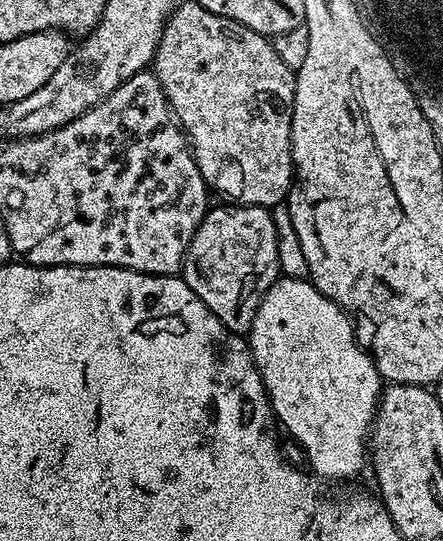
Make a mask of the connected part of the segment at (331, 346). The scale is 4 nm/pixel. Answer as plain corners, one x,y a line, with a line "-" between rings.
281,275
272,283
267,294
260,299
258,314
254,318
250,333
250,355
256,360
256,369
260,371
264,388
268,392
268,401
272,404
272,414
276,417
279,427
283,431
285,428
300,443
300,448
304,451
305,458
308,459
309,466
307,465
307,467
317,477
325,476
328,480
348,480
351,476
358,475
363,468
366,468
366,449
370,444
372,421
376,419
376,410
380,407
382,377
380,371
376,368
376,363
372,361
371,355
362,347
361,341
357,340
353,321
340,305
334,303
333,300
327,300
314,287
311,279
299,280

